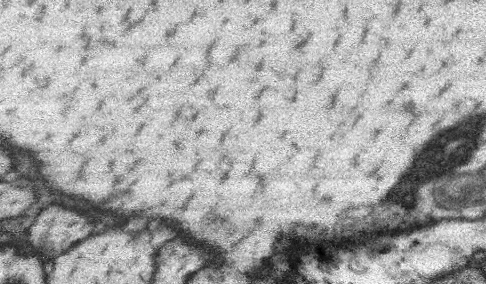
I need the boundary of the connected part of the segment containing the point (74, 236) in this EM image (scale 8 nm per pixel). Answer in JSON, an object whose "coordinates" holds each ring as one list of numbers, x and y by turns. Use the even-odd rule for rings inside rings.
{"coordinates":[[52,205,37,215,38,221,30,226,27,243,40,258,50,263,55,257,75,247,94,231,94,217,84,215,60,205]]}

